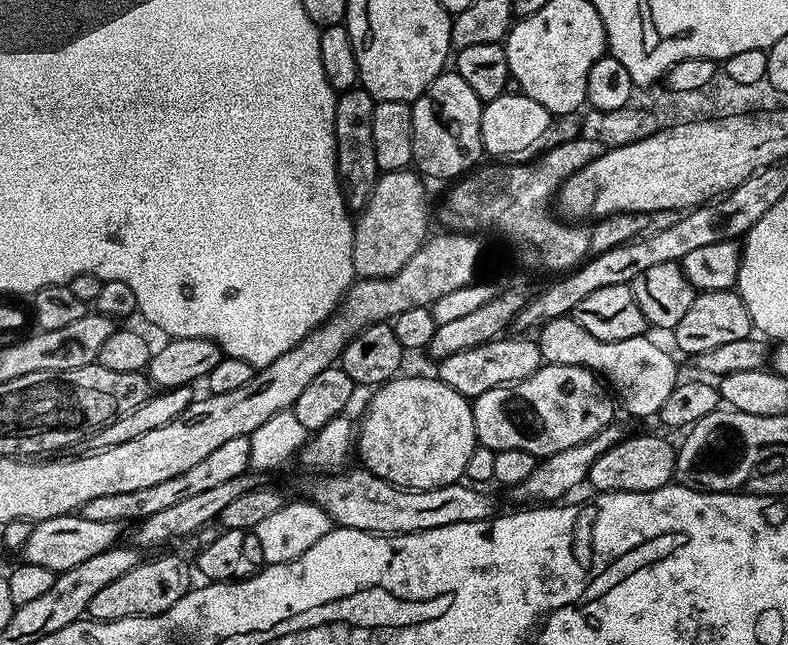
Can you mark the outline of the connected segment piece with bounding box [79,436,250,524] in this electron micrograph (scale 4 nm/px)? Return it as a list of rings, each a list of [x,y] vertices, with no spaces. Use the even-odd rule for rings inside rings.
[[[246,436],[229,438],[223,446],[217,446],[202,462],[190,466],[182,474],[175,478],[169,478],[167,482],[158,482],[154,486],[146,486],[142,490],[130,490],[130,494],[106,494],[106,498],[93,498],[82,506],[79,515],[90,518],[90,522],[118,522],[122,524],[127,520],[139,522],[150,514],[158,514],[158,510],[166,510],[169,506],[175,506],[185,498],[190,498],[205,490],[218,486],[221,482],[230,482],[230,478],[238,478],[245,475],[250,468],[250,439]]]

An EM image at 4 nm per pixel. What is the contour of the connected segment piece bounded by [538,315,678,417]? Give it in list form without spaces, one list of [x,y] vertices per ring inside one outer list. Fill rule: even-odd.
[[[571,315],[554,318],[538,330],[540,358],[543,363],[588,368],[601,381],[610,385],[619,407],[621,404],[632,416],[655,417],[662,402],[666,402],[666,398],[670,398],[675,390],[678,375],[676,376],[676,364],[672,361],[671,354],[648,339],[647,335],[635,336],[626,341],[626,346],[610,346],[605,340],[594,338],[590,330],[582,330],[582,326],[578,326]]]

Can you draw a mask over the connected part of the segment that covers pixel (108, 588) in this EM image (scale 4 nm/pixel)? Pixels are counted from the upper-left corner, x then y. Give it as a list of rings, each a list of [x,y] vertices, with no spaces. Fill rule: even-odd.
[[[156,556],[153,560],[141,559],[132,570],[126,572],[114,582],[107,583],[98,595],[90,599],[87,615],[94,620],[114,622],[122,618],[135,616],[153,616],[162,614],[178,602],[193,587],[194,568],[180,556]]]

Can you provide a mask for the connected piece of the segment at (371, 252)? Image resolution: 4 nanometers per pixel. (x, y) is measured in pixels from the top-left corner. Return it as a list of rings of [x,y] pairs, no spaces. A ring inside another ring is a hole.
[[[381,175],[364,208],[359,209],[352,237],[352,271],[365,280],[398,274],[429,235],[428,196],[419,175],[412,180],[388,180]]]

